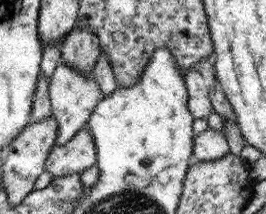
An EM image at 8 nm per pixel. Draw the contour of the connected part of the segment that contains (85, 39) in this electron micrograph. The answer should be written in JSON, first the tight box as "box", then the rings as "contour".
{"box":[60,26,100,74],"contour":[[[78,26],[65,37],[60,47],[62,62],[71,69],[79,70],[79,74],[91,74],[100,58],[100,46],[100,39],[91,27],[81,29]]]}

